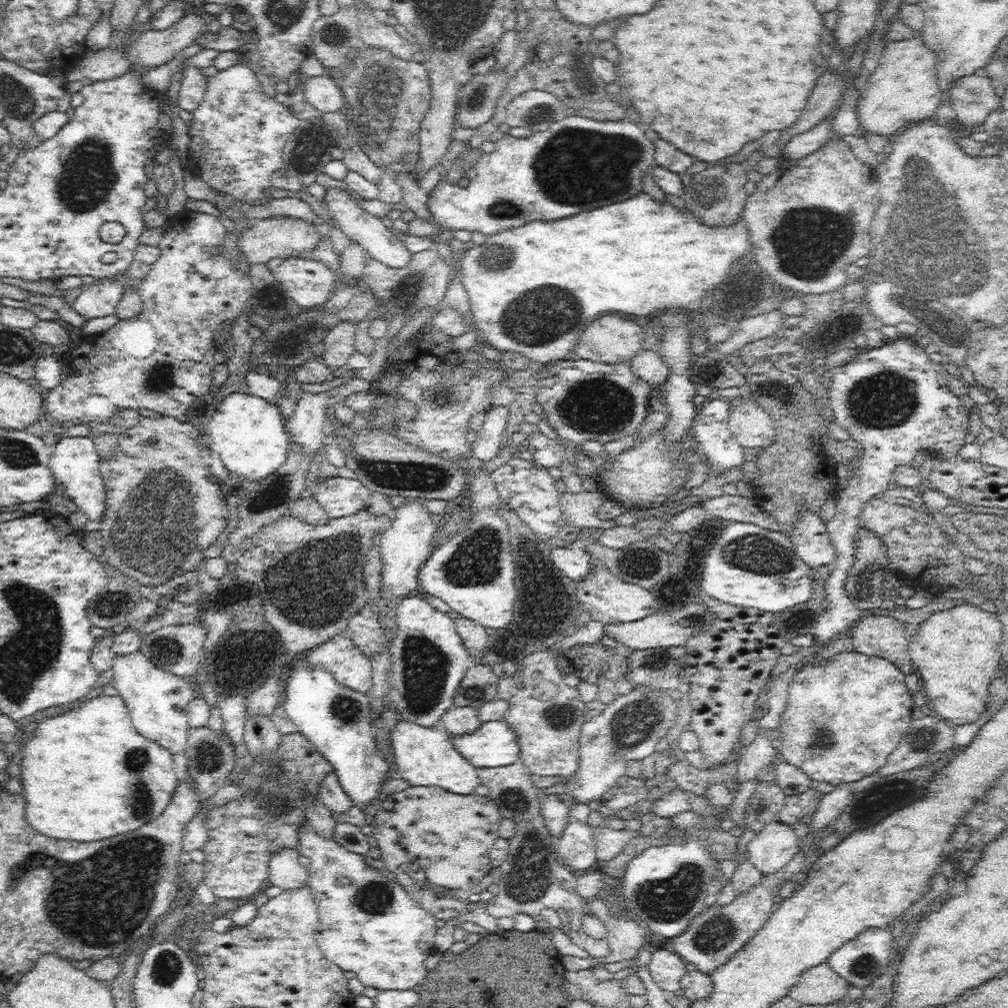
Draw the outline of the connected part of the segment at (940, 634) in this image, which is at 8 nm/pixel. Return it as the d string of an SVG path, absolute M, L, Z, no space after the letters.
M968 602L968 604L948 608L948 610L932 612L928 620L916 627L914 634L909 637L910 658L915 672L924 679L924 695L928 703L933 706L937 716L952 720L954 726L957 726L977 721L985 712L989 684L994 675L999 672L1003 637L1002 623L996 619L996 613L980 609L977 602Z

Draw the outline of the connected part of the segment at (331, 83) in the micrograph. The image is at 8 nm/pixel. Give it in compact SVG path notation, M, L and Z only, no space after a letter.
M327 74L312 76L304 83L304 97L322 115L342 111L345 106L341 82L335 81Z

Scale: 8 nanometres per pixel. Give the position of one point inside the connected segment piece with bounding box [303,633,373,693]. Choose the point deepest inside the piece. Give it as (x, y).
(350, 667)

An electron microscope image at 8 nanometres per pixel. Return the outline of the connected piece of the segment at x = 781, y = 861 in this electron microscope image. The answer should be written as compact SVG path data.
M777 820L761 832L749 834L743 841L743 851L748 861L765 875L784 868L796 856L799 842L791 826Z

